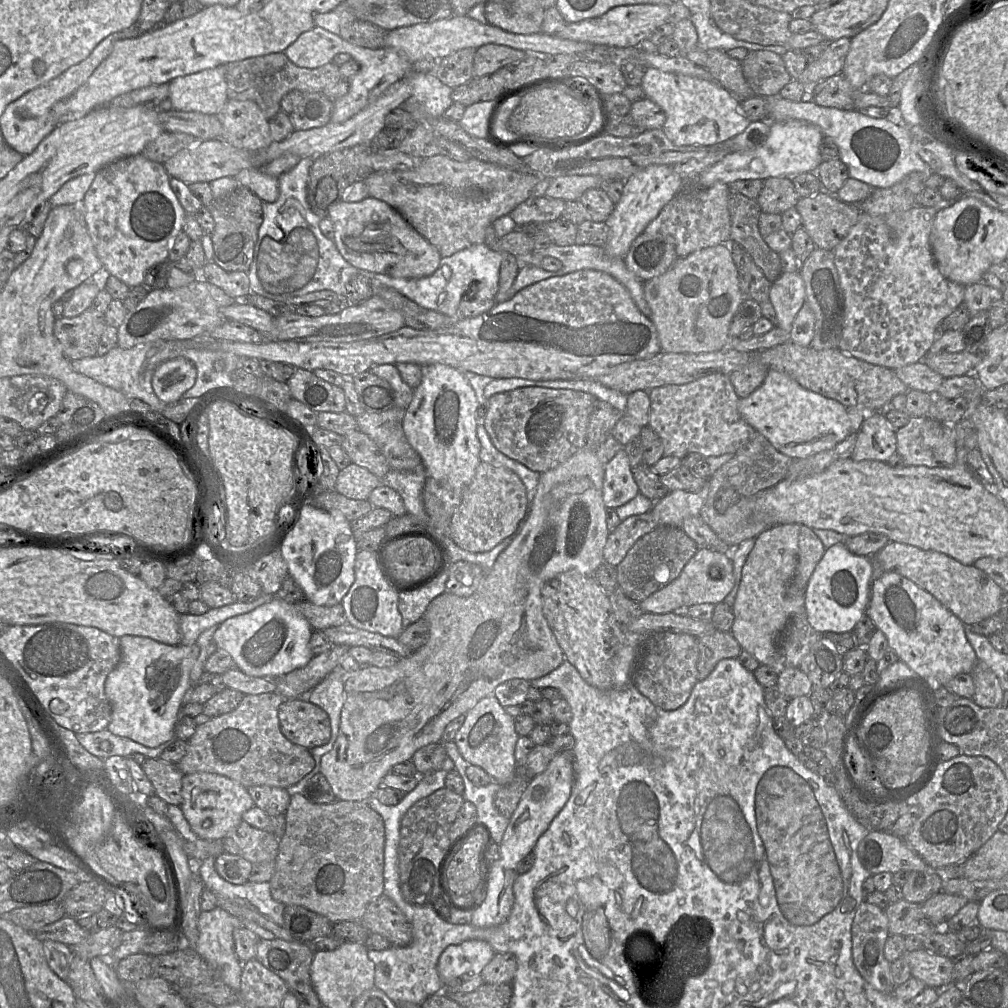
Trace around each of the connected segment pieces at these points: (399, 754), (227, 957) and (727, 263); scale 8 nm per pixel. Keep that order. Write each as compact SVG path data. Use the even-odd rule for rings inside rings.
M584 447L557 467L541 473L534 499L521 531L498 555L491 570L483 576L478 589L468 597L459 597L445 591L428 605L423 615L429 625L430 635L427 643L409 656L400 658L391 667L361 665L359 669L346 674L344 681L345 700L341 709L339 734L332 749L322 756L320 766L320 772L328 780L337 799L367 801L373 792L381 786L383 778L392 771L394 765L412 759L416 750L427 744L442 742L446 725L456 717L466 715L479 700L492 695L498 685L514 678L531 681L542 677L556 669L566 659L543 614L541 590L547 580L569 570L593 575L603 561L603 551L610 533L606 523L606 506L603 501L604 469L605 465L601 463L596 454Z
M216 907L212 911L202 911L198 920L198 939L195 944L195 950L213 968L216 973L216 979L220 979L236 992L240 990L243 963L235 953L233 934L240 927L246 927L253 931L253 927L256 926L259 925L250 920L240 920L221 907Z
M730 246L708 247L677 259L668 271L644 282L643 291L661 352L709 353L729 346L729 327L743 302Z

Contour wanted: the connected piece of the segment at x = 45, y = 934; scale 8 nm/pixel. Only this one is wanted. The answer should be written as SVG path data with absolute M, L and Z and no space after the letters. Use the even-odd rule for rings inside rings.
M65 916L59 921L44 926L34 932L36 938L41 942L52 940L61 942L68 946L75 946L91 935L91 931L82 928L75 918Z

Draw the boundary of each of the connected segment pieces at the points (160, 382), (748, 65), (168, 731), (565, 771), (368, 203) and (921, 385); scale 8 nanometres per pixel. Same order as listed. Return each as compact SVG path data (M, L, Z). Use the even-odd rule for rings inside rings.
M184 357L161 363L152 378L155 395L165 404L173 403L194 385L197 371L194 364Z
M750 51L741 66L755 96L779 96L781 89L792 80L782 56L772 51Z
M120 637L120 661L104 684L111 705L111 719L106 729L149 748L172 739L182 699L192 685L190 671L199 654L196 643L168 645L148 637Z
M562 752L551 760L544 772L529 781L517 808L509 819L500 845L500 856L492 864L487 881L487 891L481 906L473 911L471 925L488 928L504 923L514 903L513 884L518 876L519 862L531 853L552 820L568 801L574 784L573 753Z
M368 196L358 202L340 201L333 205L328 218L334 226L338 251L354 267L394 278L422 278L432 275L442 256L403 216L389 204Z
M923 361L894 370L898 378L909 388L936 394L944 377L929 368Z

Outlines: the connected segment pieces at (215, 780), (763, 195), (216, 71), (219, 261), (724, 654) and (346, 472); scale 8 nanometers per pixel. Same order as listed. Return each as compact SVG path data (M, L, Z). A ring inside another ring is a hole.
M196 772L182 780L182 812L199 839L220 841L242 821L243 814L254 806L248 788L226 776Z
M771 177L763 180L763 188L756 199L761 212L782 214L796 206L800 199L795 191L792 178Z
M225 65L173 79L168 99L171 110L216 115L228 100Z
M237 187L223 197L214 199L209 211L214 220L211 240L213 262L226 271L248 272L252 263L258 231L263 222L262 201L249 189Z
M715 631L696 638L699 649L698 681L707 678L720 660L738 658L742 651L731 632Z
M351 462L339 469L335 490L350 499L368 500L371 492L378 486L381 486L380 478Z

